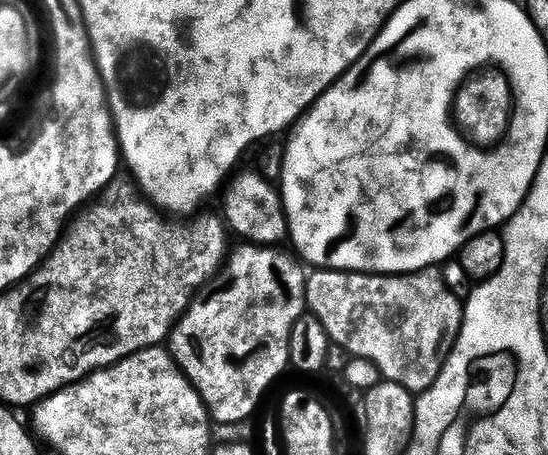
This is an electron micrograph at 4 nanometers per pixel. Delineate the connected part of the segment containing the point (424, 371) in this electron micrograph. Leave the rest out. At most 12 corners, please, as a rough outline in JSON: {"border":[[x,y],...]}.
{"border":[[439,268],[307,274],[336,347],[418,396],[464,303]]}

